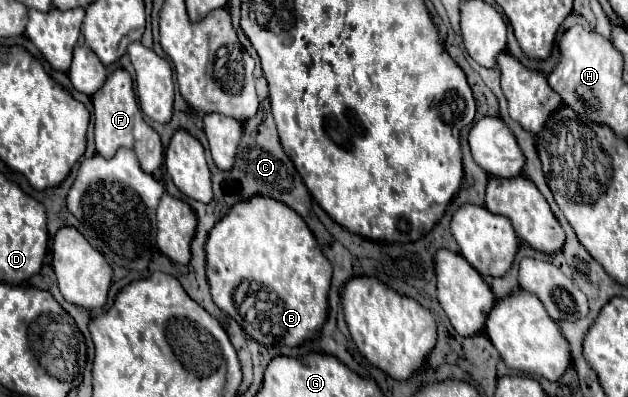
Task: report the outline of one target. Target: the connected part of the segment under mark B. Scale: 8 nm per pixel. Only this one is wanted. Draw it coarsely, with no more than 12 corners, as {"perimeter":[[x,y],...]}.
{"perimeter":[[261,195],[209,231],[215,305],[265,347],[327,319],[333,269]]}

